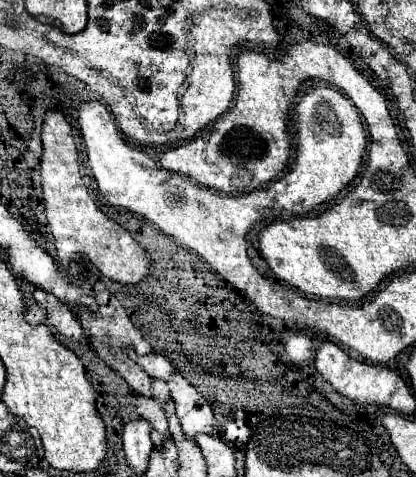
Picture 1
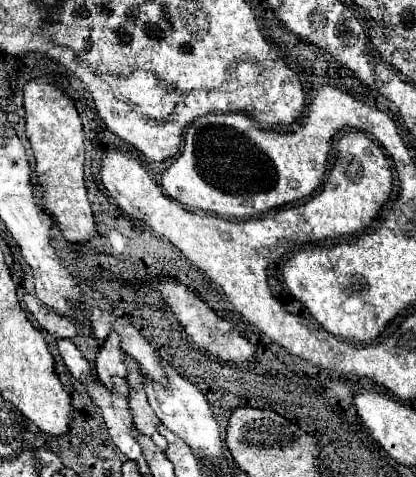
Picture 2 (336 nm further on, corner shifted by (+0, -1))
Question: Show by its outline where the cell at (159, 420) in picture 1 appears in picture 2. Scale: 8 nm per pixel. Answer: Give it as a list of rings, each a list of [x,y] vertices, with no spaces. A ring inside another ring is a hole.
[[[114,331],[106,337],[106,341],[100,345],[100,351],[96,355],[96,373],[98,379],[104,383],[104,387],[112,389],[112,377],[126,377],[126,367],[124,367],[124,353],[120,351],[120,339]]]

